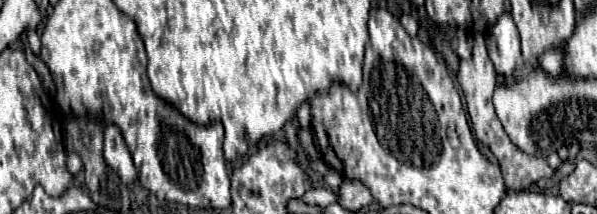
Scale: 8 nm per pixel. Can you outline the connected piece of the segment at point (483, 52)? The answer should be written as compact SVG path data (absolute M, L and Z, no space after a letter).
M477 41L475 47L473 47L473 55L471 59L461 59L459 63L459 73L457 73L457 81L461 85L461 91L465 95L465 103L467 103L467 109L469 109L469 117L471 117L471 123L473 123L473 129L475 129L475 137L487 145L491 149L491 153L497 157L499 161L499 167L503 171L503 177L505 177L505 183L507 183L507 189L513 189L513 191L523 191L523 189L529 189L533 183L537 183L541 177L551 177L553 175L553 169L547 165L547 161L541 157L541 155L529 155L525 151L521 151L511 139L509 135L505 133L497 113L495 113L495 107L493 107L493 91L497 87L497 73L495 73L495 67L487 55L487 49L485 49L485 43Z

